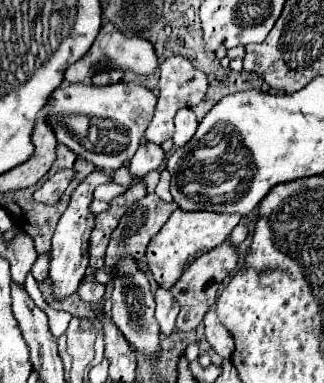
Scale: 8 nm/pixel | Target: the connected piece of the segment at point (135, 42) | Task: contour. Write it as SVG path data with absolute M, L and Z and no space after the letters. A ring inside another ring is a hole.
M103 23L101 31L99 31L95 43L91 45L91 49L87 51L87 55L83 55L83 59L73 63L63 73L63 79L67 83L87 83L93 75L97 75L101 71L109 71L109 69L129 69L129 71L139 73L139 75L149 75L157 69L155 49L149 41L145 41L141 37L125 37L123 33L115 31L115 27L111 23Z

